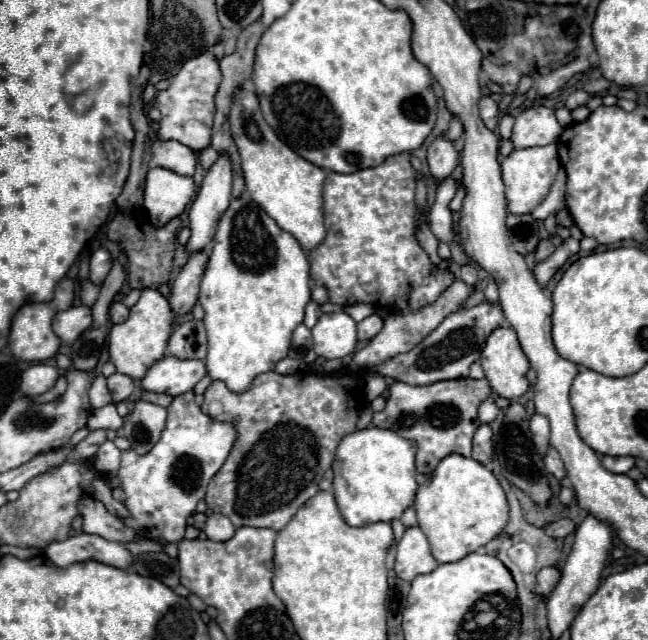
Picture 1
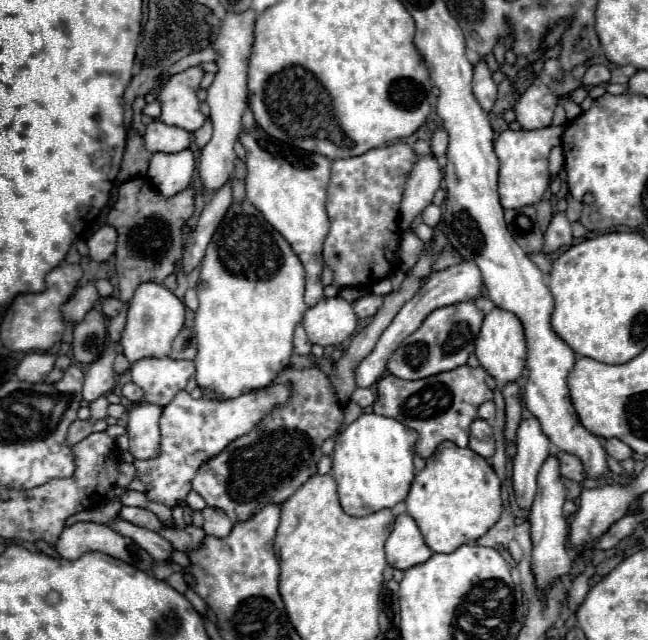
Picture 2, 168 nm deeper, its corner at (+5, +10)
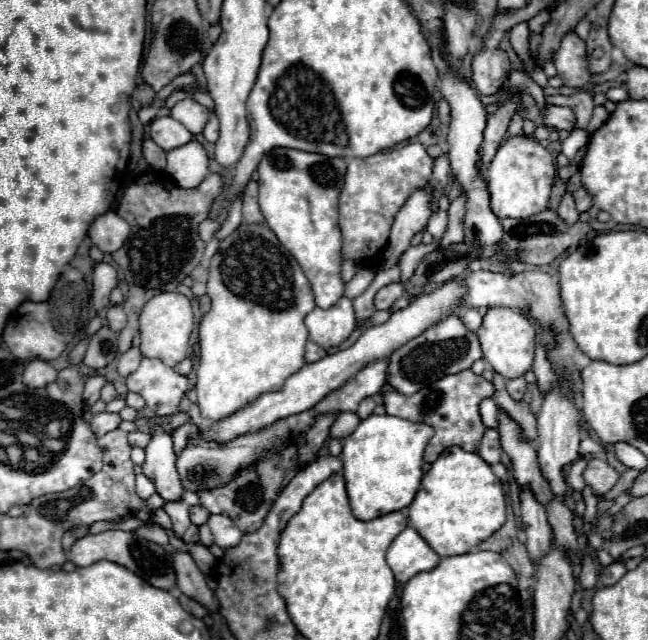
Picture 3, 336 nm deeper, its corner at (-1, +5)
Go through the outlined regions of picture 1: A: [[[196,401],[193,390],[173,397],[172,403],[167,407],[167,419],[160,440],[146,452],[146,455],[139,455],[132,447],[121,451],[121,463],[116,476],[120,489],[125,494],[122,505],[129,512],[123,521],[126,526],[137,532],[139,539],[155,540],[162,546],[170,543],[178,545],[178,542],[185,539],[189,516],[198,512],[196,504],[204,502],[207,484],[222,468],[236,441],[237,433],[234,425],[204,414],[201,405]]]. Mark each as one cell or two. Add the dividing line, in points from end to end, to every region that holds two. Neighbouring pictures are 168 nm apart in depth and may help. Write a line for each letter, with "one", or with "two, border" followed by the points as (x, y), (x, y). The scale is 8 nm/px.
A: one

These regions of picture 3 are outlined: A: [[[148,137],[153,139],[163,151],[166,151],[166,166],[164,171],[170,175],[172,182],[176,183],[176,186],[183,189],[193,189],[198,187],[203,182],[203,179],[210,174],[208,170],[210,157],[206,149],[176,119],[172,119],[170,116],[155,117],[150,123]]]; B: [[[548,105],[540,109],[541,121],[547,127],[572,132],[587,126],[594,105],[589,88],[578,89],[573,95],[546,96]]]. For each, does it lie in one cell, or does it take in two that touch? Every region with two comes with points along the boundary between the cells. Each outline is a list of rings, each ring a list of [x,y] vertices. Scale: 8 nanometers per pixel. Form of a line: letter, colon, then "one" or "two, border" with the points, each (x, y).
A: two, border (193, 139), (185, 145), (177, 146), (166, 152)
B: two, border (548, 104), (555, 103), (568, 106), (575, 118), (575, 128)

